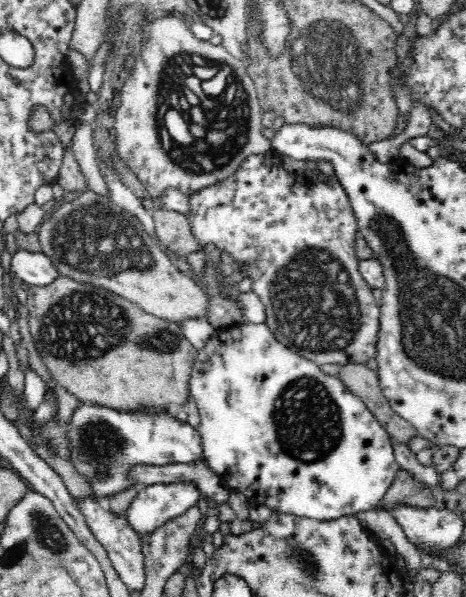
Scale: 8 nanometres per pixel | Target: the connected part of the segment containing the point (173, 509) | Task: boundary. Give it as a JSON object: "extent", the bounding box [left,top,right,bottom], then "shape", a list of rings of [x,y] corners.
{"extent":[126,481,201,539],"shape":[[[194,481],[160,483],[142,487],[126,511],[132,529],[144,539],[146,533],[174,517],[180,517],[199,503],[201,490]]]}

